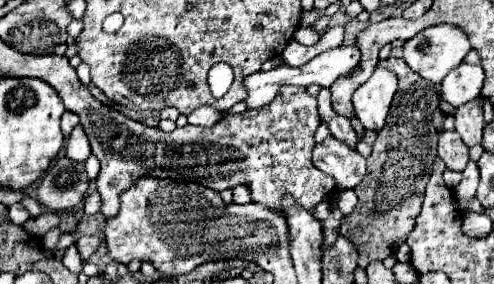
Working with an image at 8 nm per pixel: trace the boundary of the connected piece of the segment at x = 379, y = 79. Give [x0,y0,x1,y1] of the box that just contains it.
[353,66,397,132]

